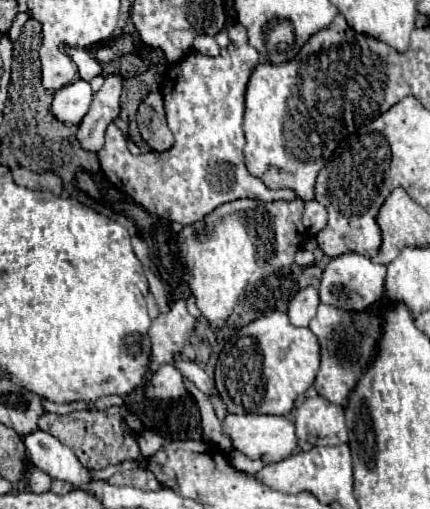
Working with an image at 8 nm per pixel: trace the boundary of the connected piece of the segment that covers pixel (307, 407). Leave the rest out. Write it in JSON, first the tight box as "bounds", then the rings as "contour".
{"bounds":[295,396,347,446],"contour":[[[323,396],[307,398],[297,410],[295,410],[295,426],[297,426],[297,438],[301,442],[309,442],[313,446],[337,446],[347,442],[347,428],[345,428],[345,416],[343,408],[327,402]]]}

